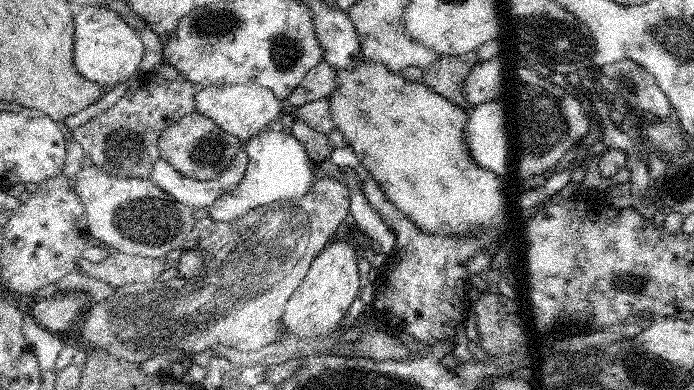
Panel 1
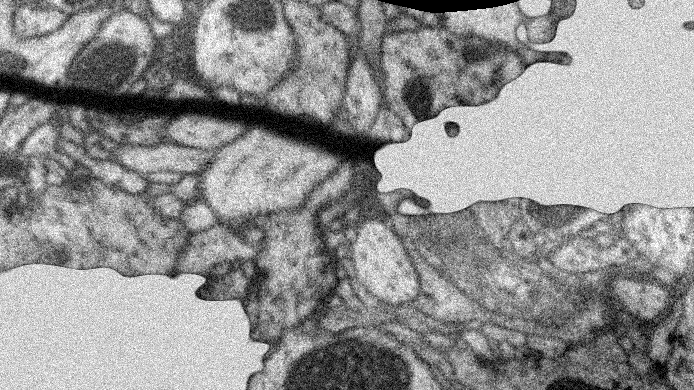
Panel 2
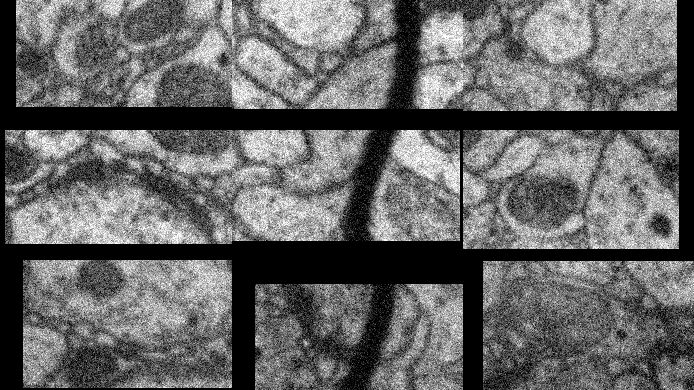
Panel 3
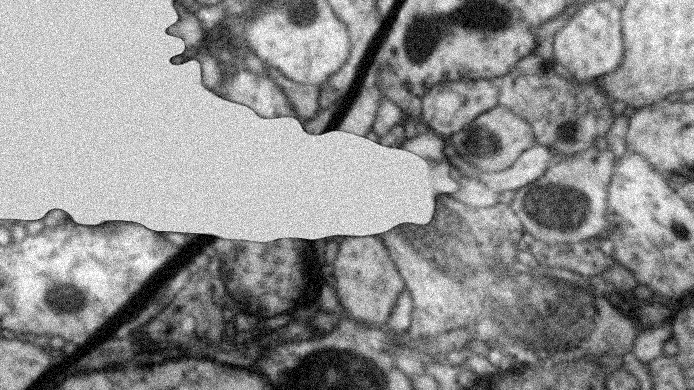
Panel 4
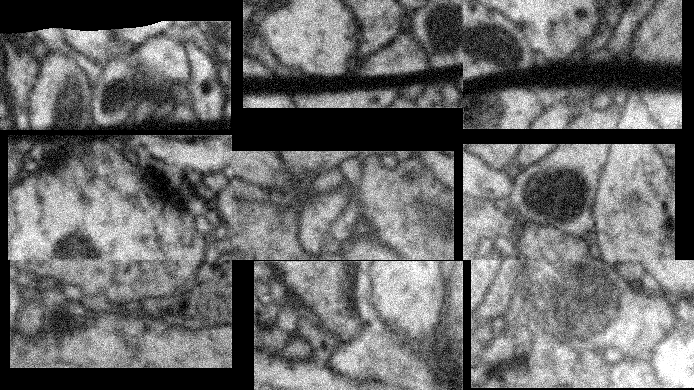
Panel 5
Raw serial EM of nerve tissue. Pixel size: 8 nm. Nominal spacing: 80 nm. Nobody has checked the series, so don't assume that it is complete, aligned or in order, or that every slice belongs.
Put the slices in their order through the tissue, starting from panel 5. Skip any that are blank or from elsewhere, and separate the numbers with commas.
5, 3, 4, 1, 2

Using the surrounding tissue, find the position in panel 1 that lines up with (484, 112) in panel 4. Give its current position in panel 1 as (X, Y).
(205, 117)

